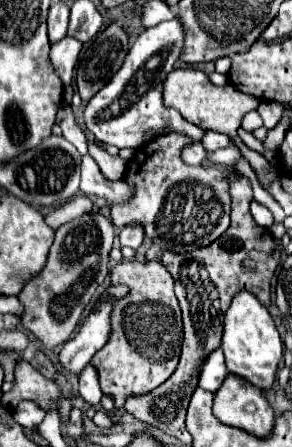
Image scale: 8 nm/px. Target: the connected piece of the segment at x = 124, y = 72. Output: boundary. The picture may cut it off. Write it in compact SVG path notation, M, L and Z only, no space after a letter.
M177 18L143 30L135 38L133 48L129 48L119 72L85 104L83 124L87 132L91 132L99 142L117 148L139 148L145 128L171 128L171 132L187 132L193 140L201 140L205 130L195 128L195 124L163 104L163 82L173 70L181 46L183 26L179 26Z

